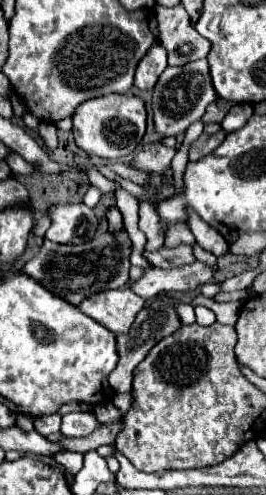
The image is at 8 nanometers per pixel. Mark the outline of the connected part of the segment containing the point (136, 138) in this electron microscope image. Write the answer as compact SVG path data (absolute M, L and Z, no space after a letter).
M111 94L111 96L87 100L75 110L73 134L75 134L77 146L83 152L99 156L99 158L117 160L117 158L125 158L125 156L133 154L137 150L139 142L145 136L145 128L147 128L145 122L147 122L147 112L145 112L145 104L141 98Z

